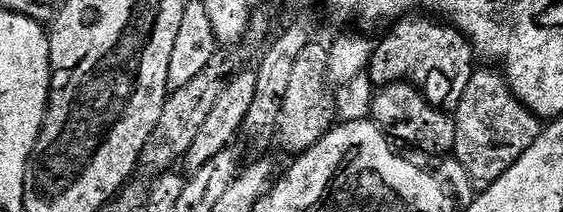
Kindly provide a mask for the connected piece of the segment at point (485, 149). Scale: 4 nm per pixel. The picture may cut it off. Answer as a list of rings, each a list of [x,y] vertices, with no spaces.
[[[480,69],[473,73],[470,84],[466,84],[466,92],[462,92],[462,100],[454,112],[454,121],[456,123],[454,158],[455,161],[462,164],[466,176],[472,181],[472,189],[476,192],[483,192],[489,186],[493,186],[520,159],[522,152],[526,152],[526,148],[530,148],[530,144],[534,144],[534,140],[538,140],[542,129],[541,119],[531,114],[514,97],[512,89],[508,86],[508,81],[504,79],[504,75],[499,69]]]

